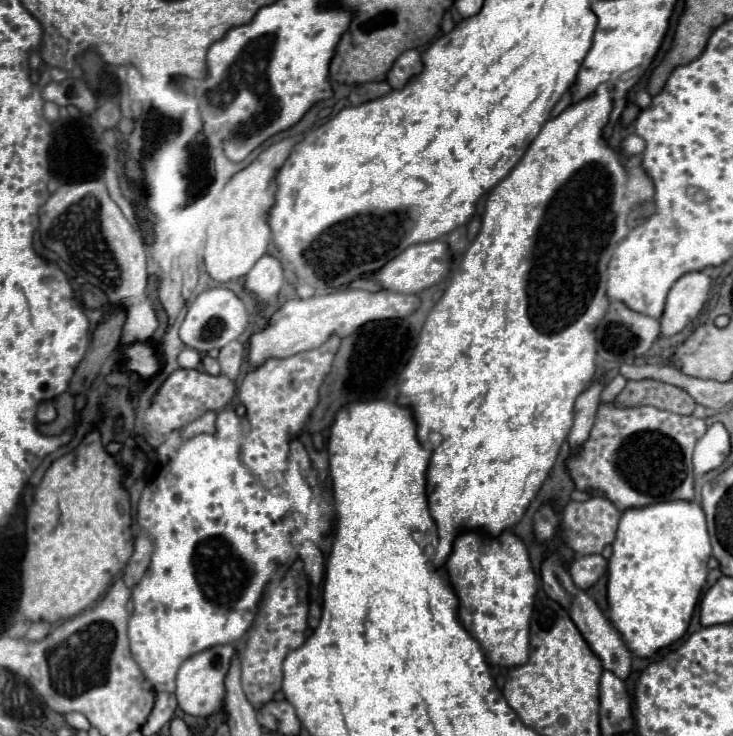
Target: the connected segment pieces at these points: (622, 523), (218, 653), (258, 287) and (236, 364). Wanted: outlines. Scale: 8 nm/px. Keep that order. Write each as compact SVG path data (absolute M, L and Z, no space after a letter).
M659 502L647 508L631 508L621 514L607 570L607 602L609 622L619 630L621 638L633 654L637 654L639 658L649 658L661 648L667 648L683 638L695 612L701 588L707 580L709 556L711 542L707 534L705 514L695 502Z
M231 644L213 646L209 650L203 650L191 658L187 658L181 664L181 668L177 672L175 696L177 696L177 704L183 712L187 712L191 716L211 716L223 708L223 678L229 670L233 652L235 652L235 648Z
M269 254L259 258L259 262L245 276L245 288L265 306L275 306L279 302L283 282L285 278L281 262Z
M233 340L229 342L227 346L223 346L219 350L219 364L221 364L221 372L235 380L237 374L239 374L239 368L241 368L241 362L243 362L243 344L239 340Z

